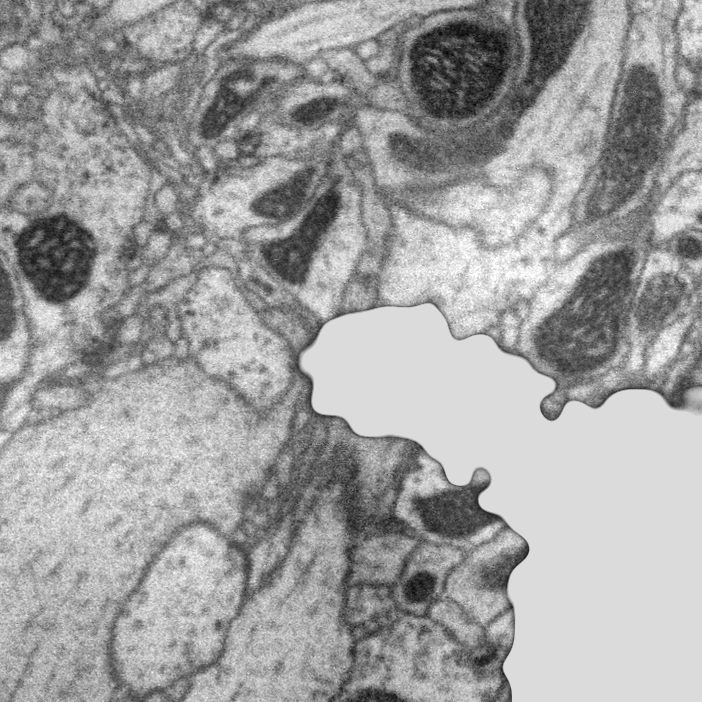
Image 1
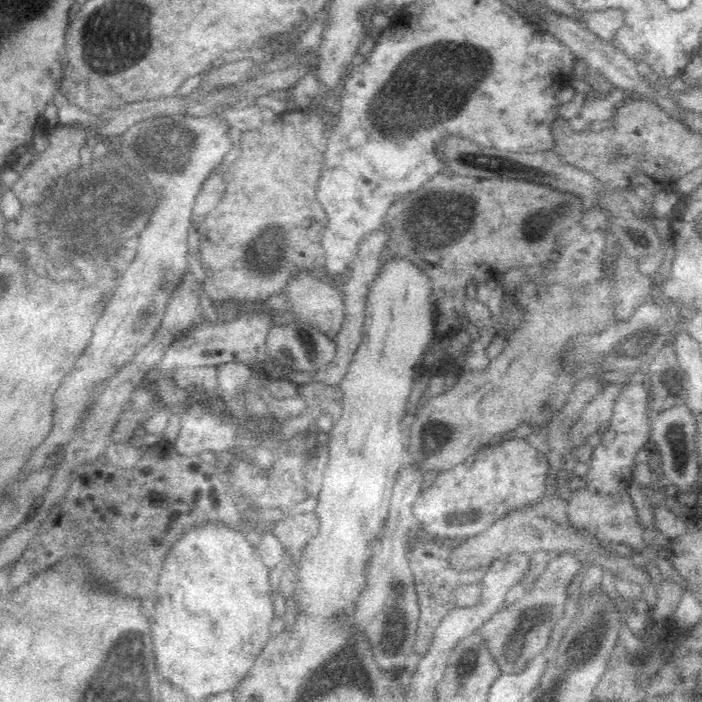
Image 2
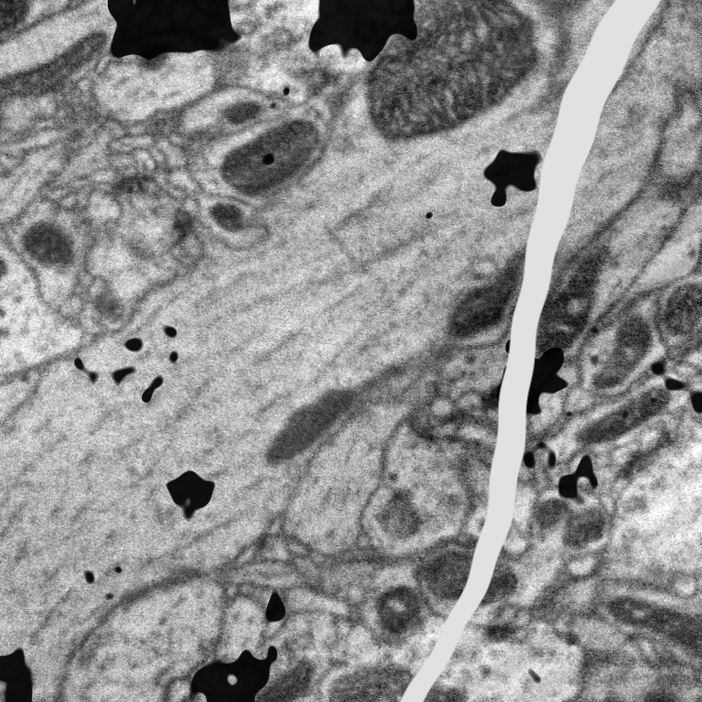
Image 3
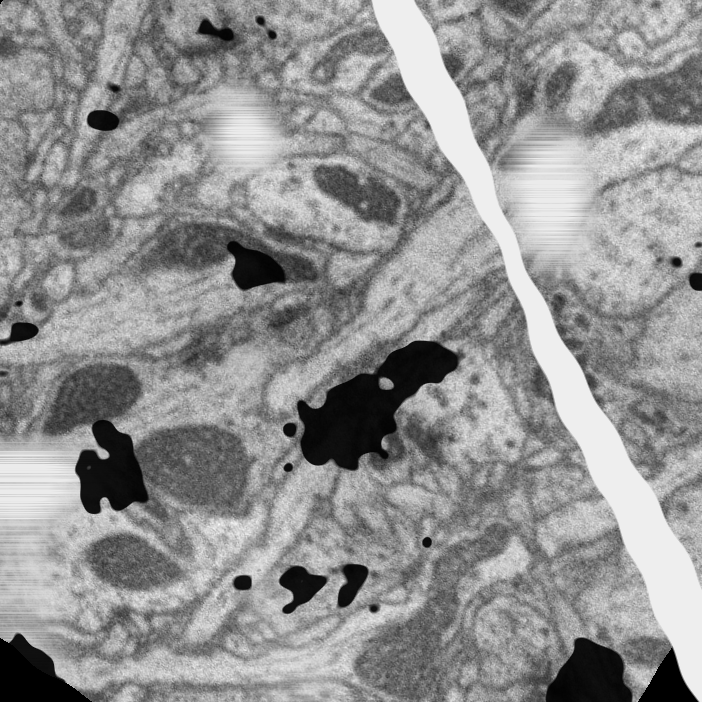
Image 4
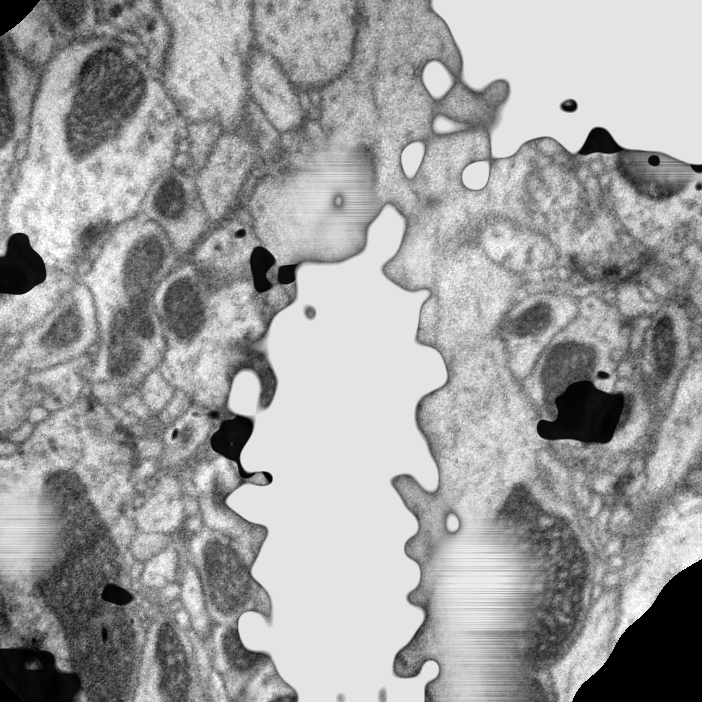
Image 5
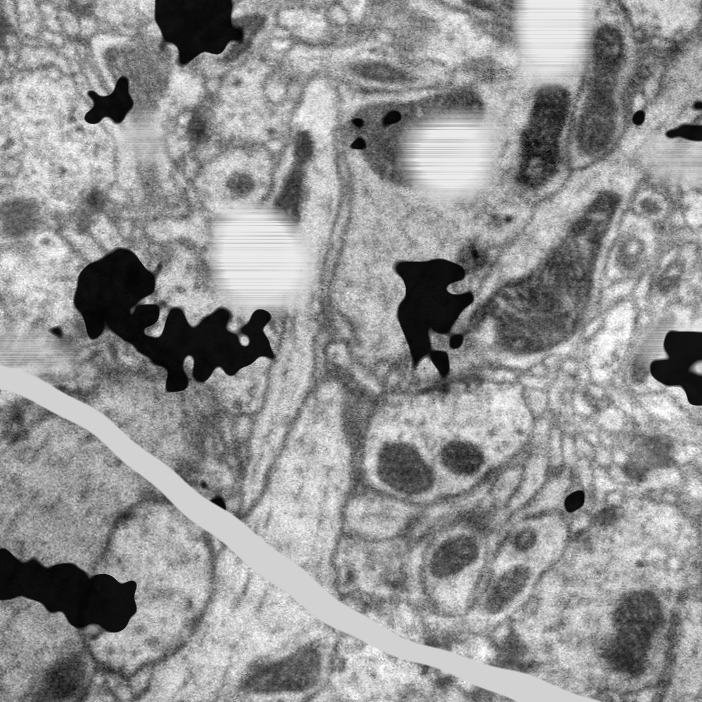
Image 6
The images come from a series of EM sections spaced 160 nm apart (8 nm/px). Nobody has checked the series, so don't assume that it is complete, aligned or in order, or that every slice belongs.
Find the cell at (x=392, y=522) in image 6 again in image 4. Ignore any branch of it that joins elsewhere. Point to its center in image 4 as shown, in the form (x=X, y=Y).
(x=406, y=168)

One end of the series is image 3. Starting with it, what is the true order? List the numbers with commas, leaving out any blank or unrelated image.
3, 5, 1, 6, 4, 2

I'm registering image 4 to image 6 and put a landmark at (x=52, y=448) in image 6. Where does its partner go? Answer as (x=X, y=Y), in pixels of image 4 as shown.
(x=675, y=394)

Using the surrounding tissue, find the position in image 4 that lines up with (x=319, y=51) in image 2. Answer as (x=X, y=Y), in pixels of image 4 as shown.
(x=199, y=657)

